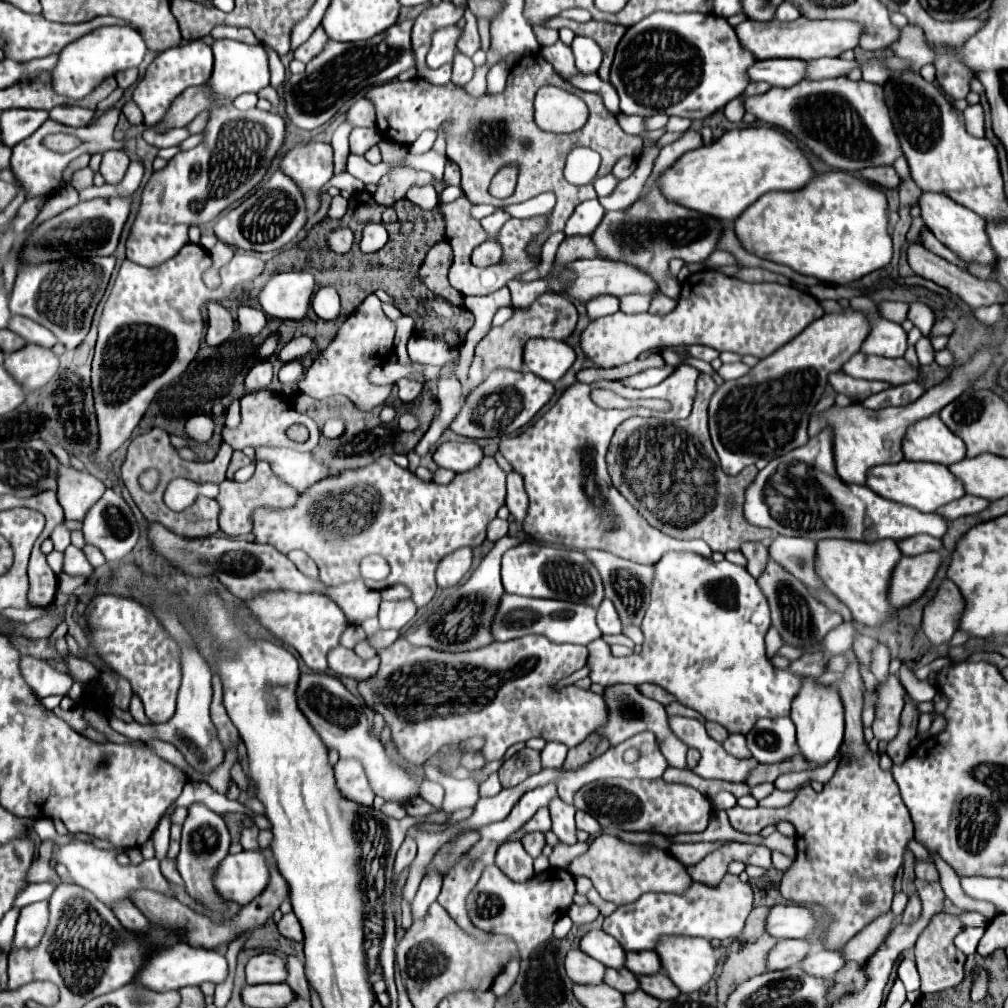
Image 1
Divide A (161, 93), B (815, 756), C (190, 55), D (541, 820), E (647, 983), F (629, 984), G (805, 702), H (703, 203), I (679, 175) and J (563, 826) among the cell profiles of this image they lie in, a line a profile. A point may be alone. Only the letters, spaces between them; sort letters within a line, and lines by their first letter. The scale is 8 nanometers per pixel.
A C
B G
D
E
F
H I
J

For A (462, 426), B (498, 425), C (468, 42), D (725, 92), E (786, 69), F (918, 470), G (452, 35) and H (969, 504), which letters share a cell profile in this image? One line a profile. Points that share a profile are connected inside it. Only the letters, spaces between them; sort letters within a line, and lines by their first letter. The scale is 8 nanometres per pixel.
A B
C
D
E
F
G
H

